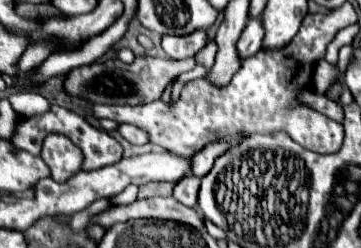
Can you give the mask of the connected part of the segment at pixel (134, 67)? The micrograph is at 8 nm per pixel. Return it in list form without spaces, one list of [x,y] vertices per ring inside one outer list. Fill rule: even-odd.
[[[139,56],[133,64],[123,64],[119,58],[107,60],[105,64],[89,64],[75,68],[67,80],[65,90],[73,96],[81,96],[89,102],[103,102],[103,104],[149,104],[161,98],[163,90],[183,72],[189,72],[195,68],[195,58],[185,60],[163,60],[163,58],[151,58],[151,56]]]

